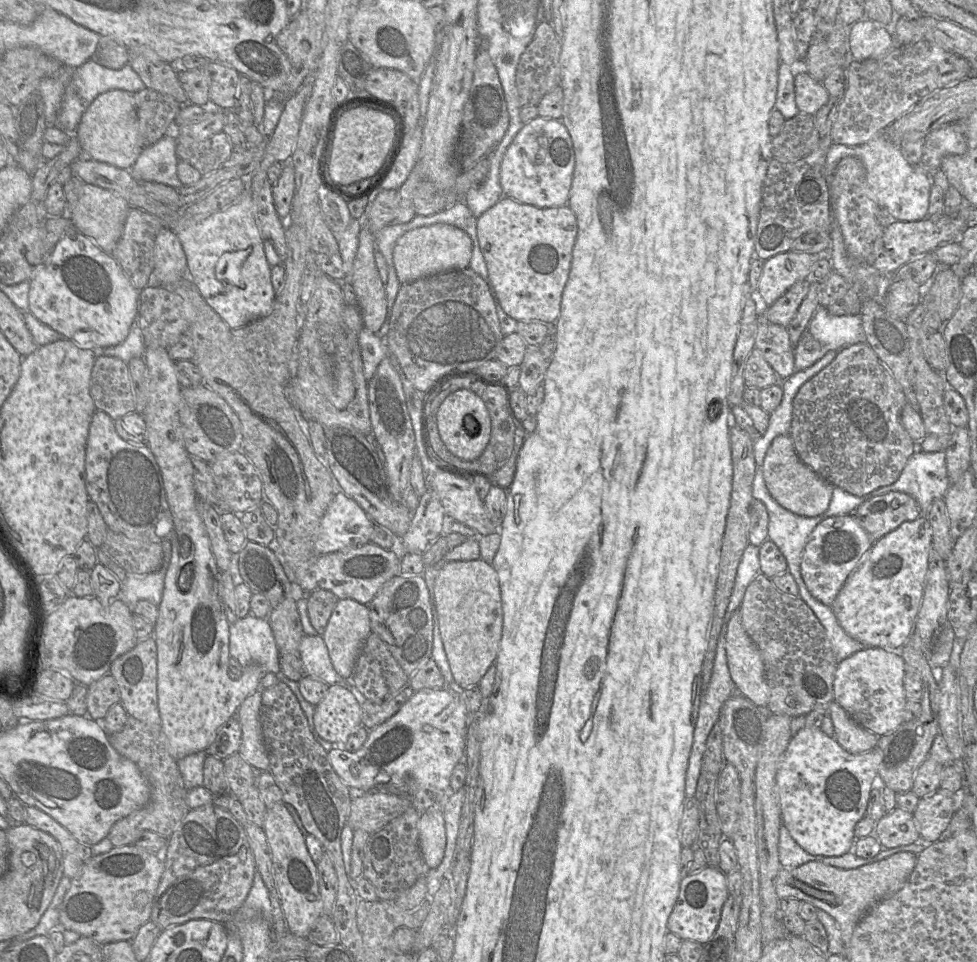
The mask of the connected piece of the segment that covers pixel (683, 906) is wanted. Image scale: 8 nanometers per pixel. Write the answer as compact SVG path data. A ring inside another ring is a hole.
M707 865L682 878L677 900L668 918L668 931L682 940L692 940L705 945L719 925L722 908L728 896L726 874L718 867Z

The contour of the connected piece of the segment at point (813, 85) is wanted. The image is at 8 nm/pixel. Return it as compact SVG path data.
M799 73L794 78L795 103L799 112L810 115L822 108L829 100L829 94L822 82L809 73Z

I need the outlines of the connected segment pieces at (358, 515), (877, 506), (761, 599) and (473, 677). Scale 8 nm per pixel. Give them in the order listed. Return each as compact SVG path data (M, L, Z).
M337 490L322 518L314 543L317 555L325 555L371 542L374 521L350 496Z
M889 492L873 497L852 513L875 542L906 521L921 516L916 500L903 492Z
M760 572L745 591L740 612L742 625L758 648L764 663L765 680L769 690L767 708L773 714L790 717L807 715L815 710L827 713L829 704L834 701L833 682L838 663L825 628L805 601L799 596L790 596L779 591L772 580Z
M480 558L447 562L435 580L434 598L441 639L455 686L460 691L477 686L489 667L495 664L502 636L503 611L498 575L492 564Z

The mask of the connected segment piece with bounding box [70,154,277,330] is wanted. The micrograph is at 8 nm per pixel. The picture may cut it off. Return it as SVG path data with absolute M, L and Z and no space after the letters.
M82 154L81 158L73 162L70 167L73 176L78 177L84 183L110 190L121 196L130 207L139 208L158 217L167 225L167 228L170 228L177 234L187 258L187 276L194 283L207 304L226 322L231 330L243 327L270 314L277 294L272 286L272 267L269 265L265 255L264 240L255 219L255 205L247 180L246 189L234 203L203 220L188 220L187 217L182 216L183 209L169 207L152 198L129 170L95 161L88 158L85 154Z

